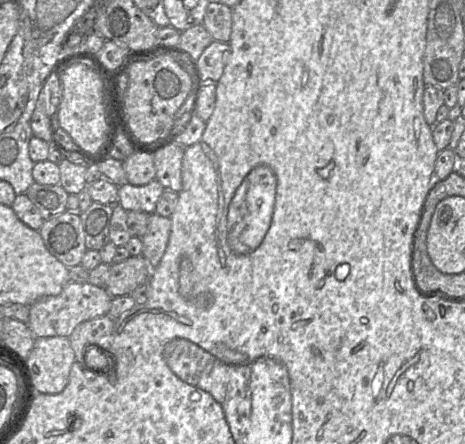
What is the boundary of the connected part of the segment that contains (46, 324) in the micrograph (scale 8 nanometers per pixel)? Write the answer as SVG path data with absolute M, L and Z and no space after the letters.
M69 281L58 295L41 297L29 306L28 327L36 337L69 337L80 323L109 313L112 297L105 288Z

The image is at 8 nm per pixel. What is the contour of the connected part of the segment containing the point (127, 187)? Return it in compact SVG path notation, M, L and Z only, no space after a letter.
M156 179L140 186L126 183L118 186L118 203L126 211L156 213L156 203L163 191L164 187Z

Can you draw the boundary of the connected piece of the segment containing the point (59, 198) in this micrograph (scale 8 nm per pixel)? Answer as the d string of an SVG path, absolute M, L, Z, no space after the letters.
M32 183L25 194L38 208L43 220L51 219L66 211L68 193L58 184Z

